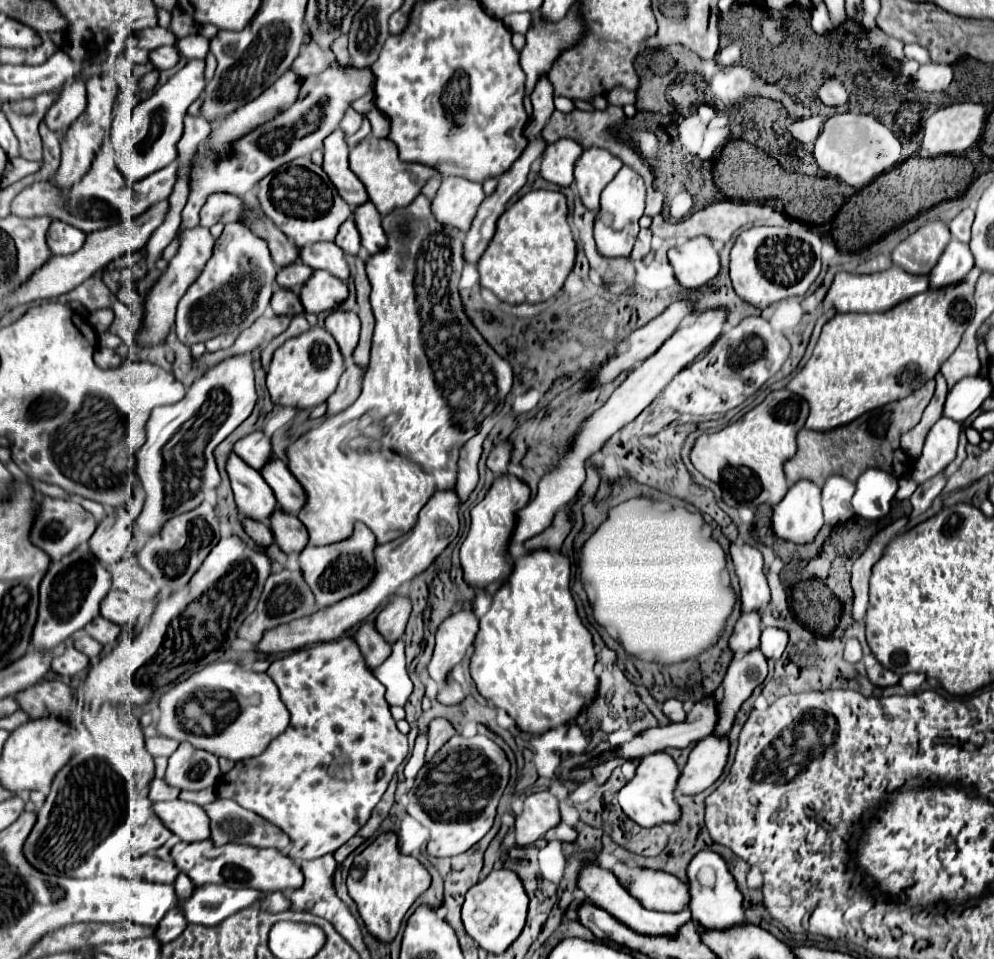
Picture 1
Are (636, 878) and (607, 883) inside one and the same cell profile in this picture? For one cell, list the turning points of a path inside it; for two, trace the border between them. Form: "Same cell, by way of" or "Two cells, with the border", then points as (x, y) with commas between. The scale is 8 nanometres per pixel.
Two cells, with the border (611, 870), (611, 873), (614, 873), (614, 876), (618, 878), (618, 882), (648, 910), (678, 913), (688, 909)

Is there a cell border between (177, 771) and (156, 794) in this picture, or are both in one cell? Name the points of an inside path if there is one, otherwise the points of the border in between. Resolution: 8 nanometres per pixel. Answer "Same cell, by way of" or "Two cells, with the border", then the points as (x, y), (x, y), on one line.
Two cells, with the border (165, 779), (170, 786), (178, 787), (181, 791)

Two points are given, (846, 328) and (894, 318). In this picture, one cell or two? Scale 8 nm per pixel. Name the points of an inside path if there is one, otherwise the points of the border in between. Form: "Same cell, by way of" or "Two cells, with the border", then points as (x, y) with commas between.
Same cell, by way of (873, 329)

